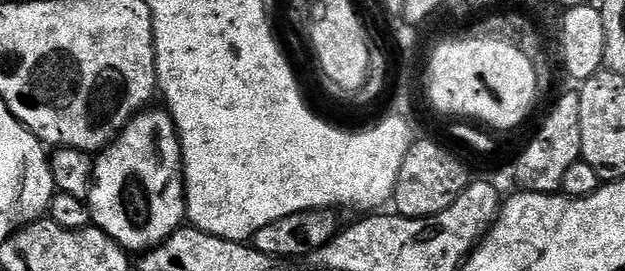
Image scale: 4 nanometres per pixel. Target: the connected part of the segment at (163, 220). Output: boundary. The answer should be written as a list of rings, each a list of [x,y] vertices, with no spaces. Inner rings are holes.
[[[143,109],[131,119],[129,125],[123,131],[119,131],[118,136],[114,138],[114,142],[109,144],[94,159],[94,180],[90,183],[90,194],[88,196],[88,206],[90,209],[90,218],[93,226],[99,227],[104,233],[108,233],[108,237],[112,237],[121,245],[123,251],[127,253],[141,253],[150,250],[151,247],[162,243],[172,232],[178,230],[187,222],[186,217],[186,180],[182,178],[182,146],[178,143],[178,131],[174,128],[174,122],[169,111],[159,109],[159,111],[150,111],[151,109]]]

